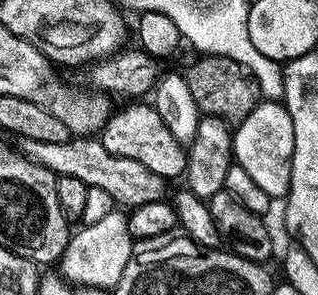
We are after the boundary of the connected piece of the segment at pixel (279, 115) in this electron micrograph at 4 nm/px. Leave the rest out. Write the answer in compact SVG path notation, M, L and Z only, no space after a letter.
M260 101L233 130L233 158L272 200L286 199L291 187L291 161L293 160L293 120L282 101Z

